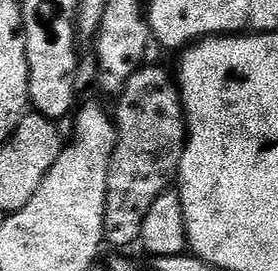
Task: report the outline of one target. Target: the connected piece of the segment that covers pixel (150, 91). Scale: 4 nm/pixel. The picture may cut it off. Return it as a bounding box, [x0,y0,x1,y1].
[103,65,187,247]

